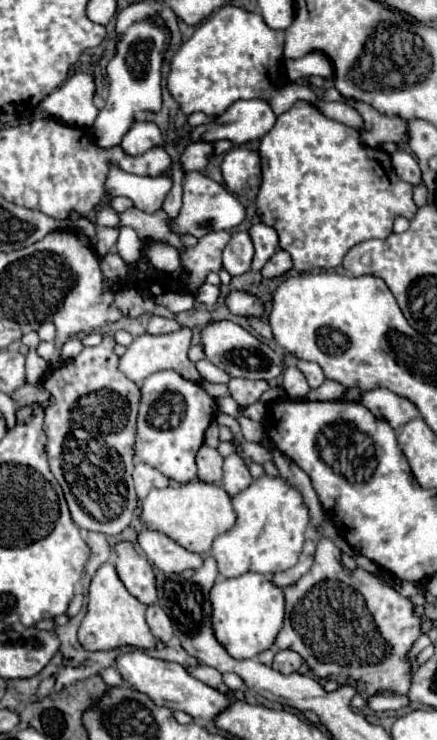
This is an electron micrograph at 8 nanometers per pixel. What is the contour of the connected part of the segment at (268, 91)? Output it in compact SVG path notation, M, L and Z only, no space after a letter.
M225 5L173 55L167 89L185 115L195 111L219 115L239 99L265 99L277 115L287 111L295 101L317 101L311 87L281 81L279 67L283 67L283 31L269 29L259 13Z

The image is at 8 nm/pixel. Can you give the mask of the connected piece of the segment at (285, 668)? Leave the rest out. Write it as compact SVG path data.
M277 651L275 653L275 659L273 659L273 669L279 671L279 673L295 673L299 667L301 667L303 659L299 653L295 651Z

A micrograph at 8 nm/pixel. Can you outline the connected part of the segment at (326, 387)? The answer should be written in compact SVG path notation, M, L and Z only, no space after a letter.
M327 379L319 389L311 389L305 399L309 399L309 401L339 401L343 397L343 393L345 393L343 385Z

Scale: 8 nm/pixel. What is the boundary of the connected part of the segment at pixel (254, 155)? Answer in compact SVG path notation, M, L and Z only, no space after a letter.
M237 145L225 153L221 169L225 183L233 193L247 199L257 197L261 185L261 161L257 151Z

